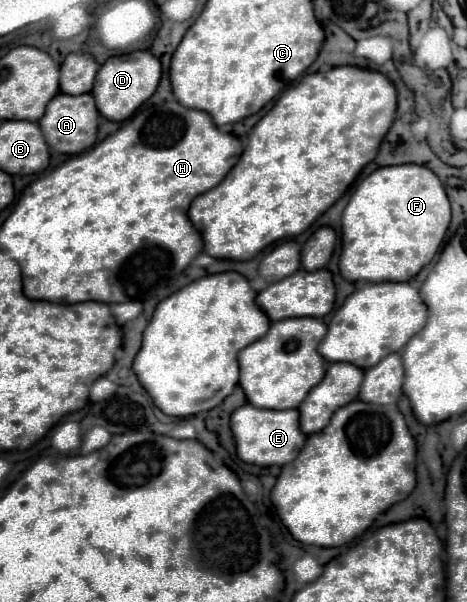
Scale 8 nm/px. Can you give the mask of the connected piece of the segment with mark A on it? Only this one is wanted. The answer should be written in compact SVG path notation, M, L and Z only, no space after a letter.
M57 94L45 110L45 116L39 120L39 126L43 130L43 136L49 144L49 148L61 152L61 154L81 154L89 150L97 140L97 126L99 126L99 112L93 104L91 94L81 96L69 96L69 94Z

